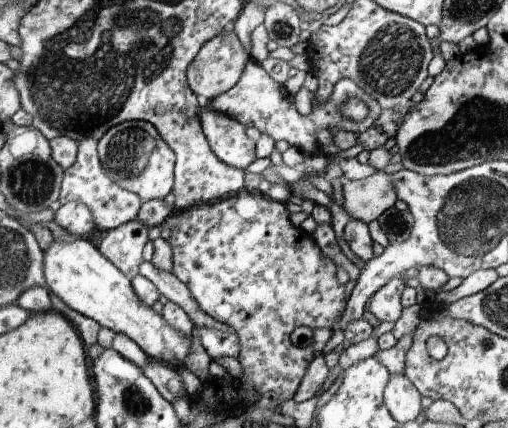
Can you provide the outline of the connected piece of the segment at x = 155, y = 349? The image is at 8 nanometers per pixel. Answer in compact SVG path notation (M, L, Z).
M78 237L73 242L53 240L52 244L43 250L42 256L46 286L51 293L51 297L59 298L71 310L83 314L83 317L95 320L101 327L131 338L147 357L162 361L175 368L183 366L185 358L190 353L191 335L185 337L181 332L174 330L174 327L168 326L161 314L155 312L151 307L147 307L135 295L131 280L127 279L127 276L121 270L118 270L109 259L105 258L102 252L93 246L88 238Z

